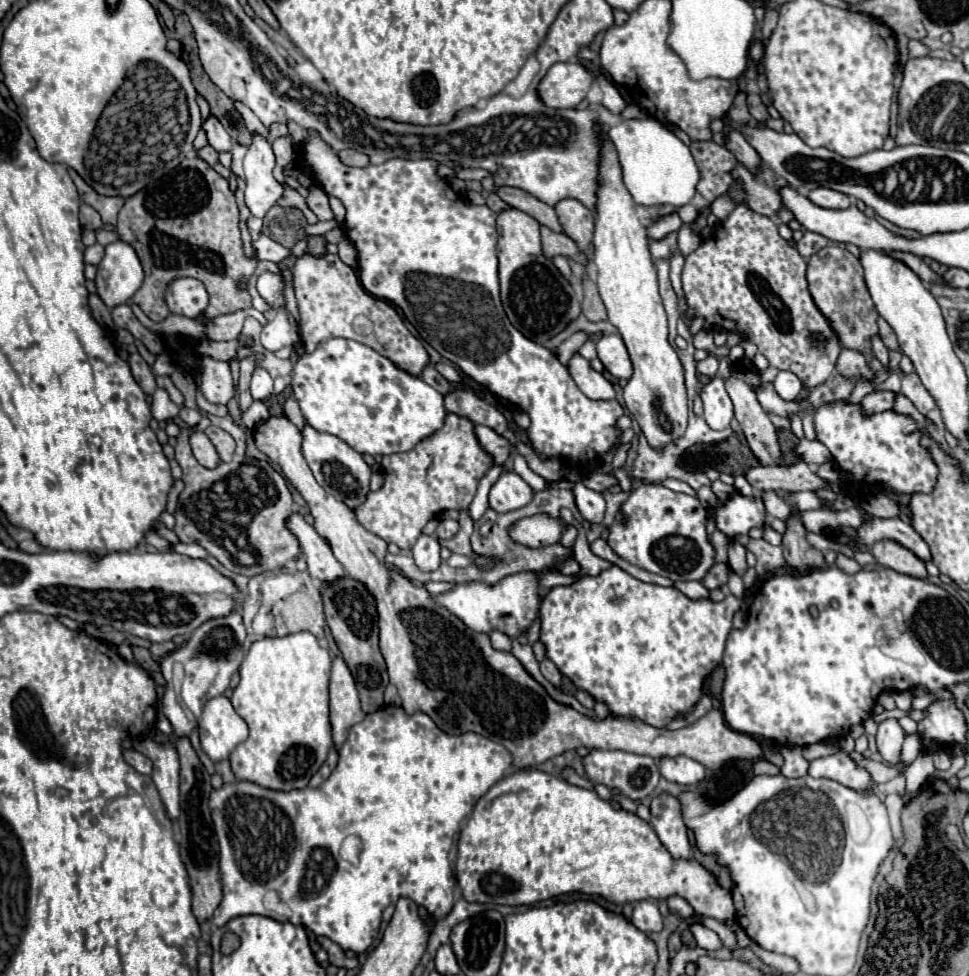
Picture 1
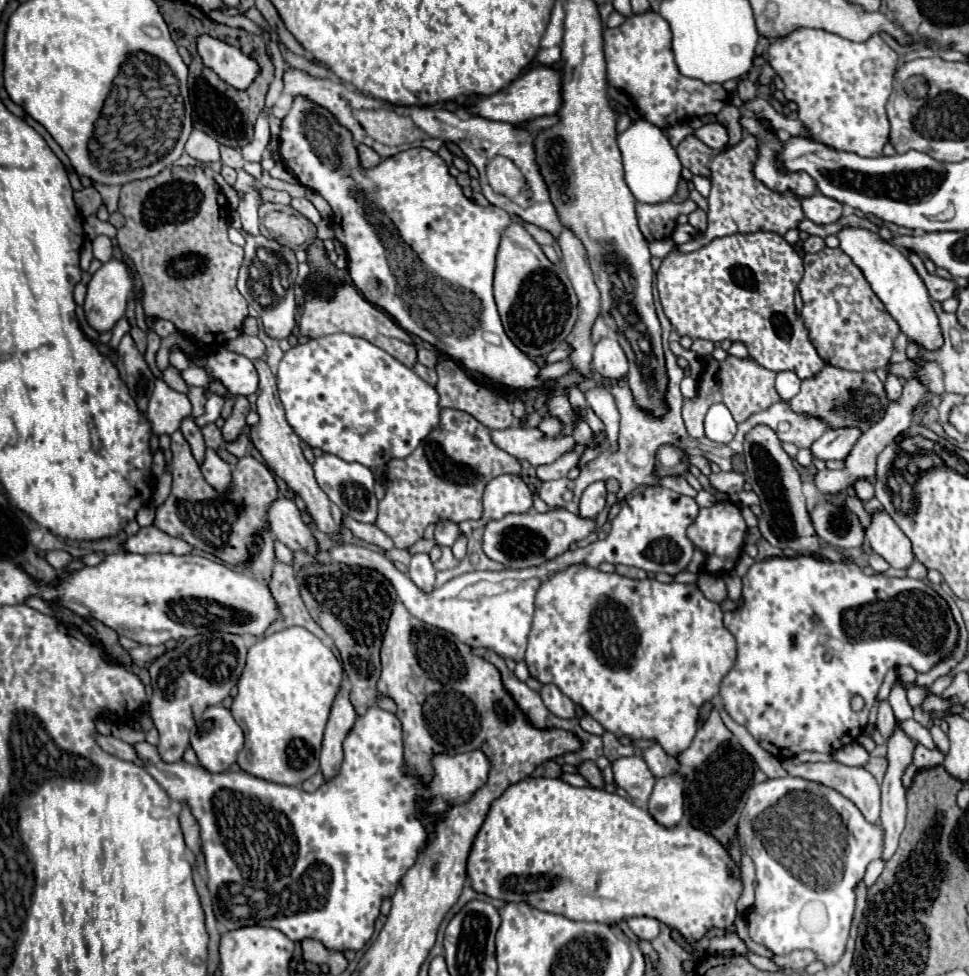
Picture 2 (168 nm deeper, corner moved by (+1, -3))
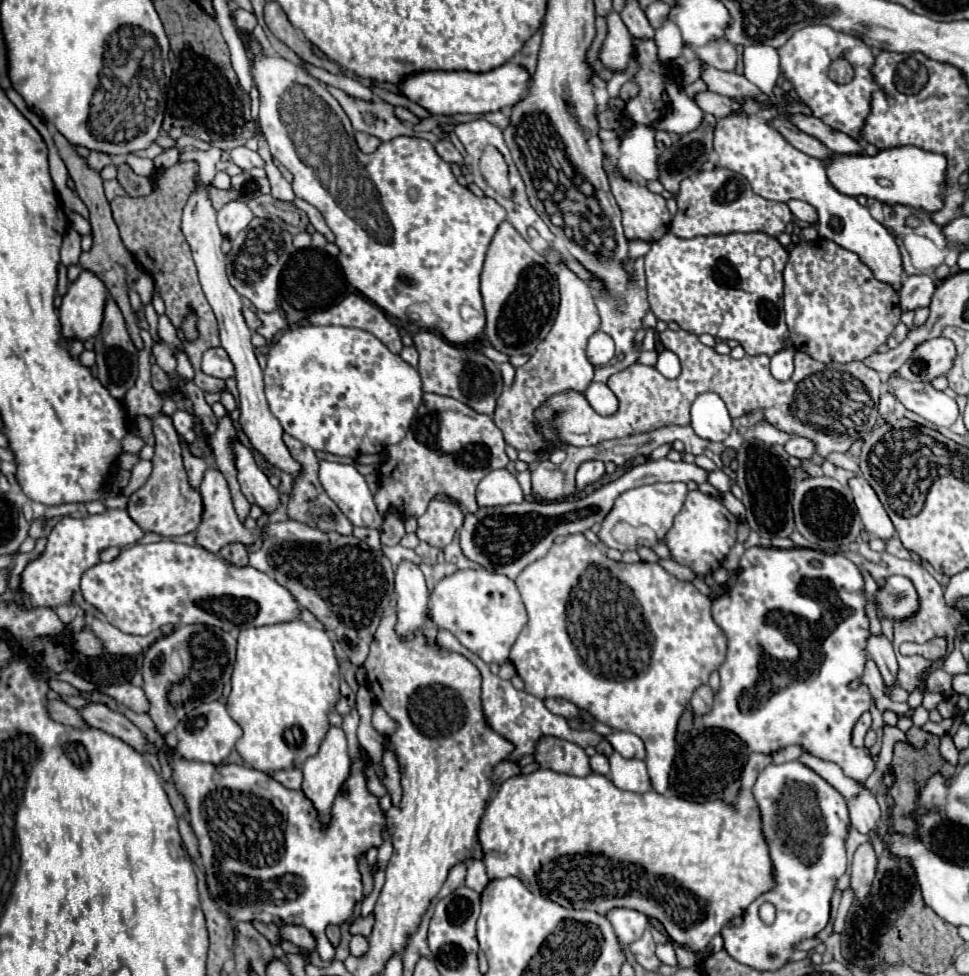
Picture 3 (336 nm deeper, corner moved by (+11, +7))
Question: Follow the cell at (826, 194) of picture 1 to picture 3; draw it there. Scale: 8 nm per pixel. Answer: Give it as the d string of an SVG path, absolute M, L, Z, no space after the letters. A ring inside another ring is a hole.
M792 199L792 201L788 201L788 207L790 207L790 211L794 213L794 217L798 217L798 219L804 221L804 223L814 225L814 223L818 221L818 211L816 211L810 203L806 203L806 201L796 201L796 199Z

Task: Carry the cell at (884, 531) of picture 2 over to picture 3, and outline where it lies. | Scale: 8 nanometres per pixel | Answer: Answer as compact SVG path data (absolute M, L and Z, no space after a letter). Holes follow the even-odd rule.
M862 475L852 477L848 481L848 485L850 485L850 491L854 495L854 503L858 507L858 513L860 513L860 519L862 519L866 531L872 533L874 537L890 539L896 533L896 529L894 529L888 513L884 511L872 485Z

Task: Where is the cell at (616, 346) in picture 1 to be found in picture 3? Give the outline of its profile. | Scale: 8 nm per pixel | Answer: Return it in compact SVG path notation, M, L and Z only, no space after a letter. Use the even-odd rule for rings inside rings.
M598 331L598 333L594 333L594 335L590 337L586 355L588 355L588 361L590 361L594 367L608 365L610 359L614 357L614 341L610 339L610 335Z

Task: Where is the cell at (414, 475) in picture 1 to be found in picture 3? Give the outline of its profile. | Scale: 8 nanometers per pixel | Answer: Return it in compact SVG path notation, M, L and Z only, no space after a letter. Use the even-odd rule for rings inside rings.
M424 393L410 431L400 443L388 447L388 459L380 465L376 507L382 515L388 507L398 507L406 517L420 517L434 495L446 493L458 499L468 513L474 513L478 509L474 491L480 479L494 469L504 469L510 461L504 447L502 431L498 431L490 415L476 413L452 397Z

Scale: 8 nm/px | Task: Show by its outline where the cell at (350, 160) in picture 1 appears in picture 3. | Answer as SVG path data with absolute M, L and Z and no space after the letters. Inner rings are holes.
M356 133L356 141L358 141L358 147L364 151L364 153L372 153L382 141L370 133Z

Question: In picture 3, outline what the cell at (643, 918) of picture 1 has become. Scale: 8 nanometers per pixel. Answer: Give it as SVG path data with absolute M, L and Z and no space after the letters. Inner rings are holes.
M610 909L606 913L606 919L610 921L620 945L624 947L638 941L648 927L648 917L632 909Z

